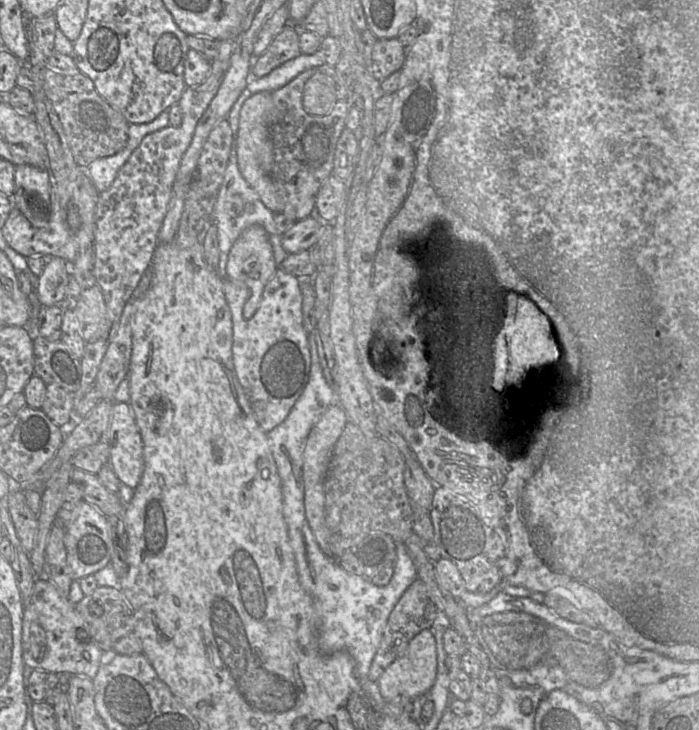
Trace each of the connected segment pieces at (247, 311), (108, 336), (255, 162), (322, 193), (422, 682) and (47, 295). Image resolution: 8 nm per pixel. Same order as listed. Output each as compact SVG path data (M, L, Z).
M261 225L247 227L232 245L227 261L226 276L230 280L244 283L250 290L250 297L244 305L243 316L245 319L253 317L261 302L265 285L278 269L274 258L273 246L270 236Z
M234 40L220 41L218 56L211 61L207 79L198 86L187 87L177 103L182 113L181 124L176 127L167 126L146 135L120 169L112 185L99 194L95 210L92 274L104 296L107 324L104 334L97 341L85 345L85 353L81 359L81 388L73 394L75 412L78 402L93 388L100 364L117 332L126 303L150 268L182 157L192 142L198 120L219 90L230 65L233 48Z
M258 92L247 98L239 114L239 126L236 136L236 154L238 168L252 189L258 194L263 204L274 213L283 213L284 202L278 194L272 178L273 144L269 134L269 127L277 121L271 92Z
M330 175L321 185L315 200L315 209L310 215L324 222L333 222L341 208L345 207L347 187L343 180Z
M425 629L409 642L406 651L386 668L376 683L385 701L394 698L414 699L432 688L437 677L437 667L435 635L430 629Z
M60 257L48 258L36 287L43 306L57 306L66 298L69 275L70 263Z

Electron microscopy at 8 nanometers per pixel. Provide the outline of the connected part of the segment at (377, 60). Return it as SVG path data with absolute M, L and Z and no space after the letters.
M397 38L378 39L372 50L371 74L381 82L393 73L399 72L405 58L406 48Z

